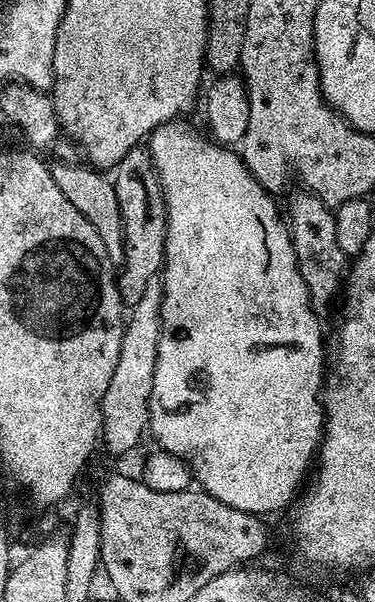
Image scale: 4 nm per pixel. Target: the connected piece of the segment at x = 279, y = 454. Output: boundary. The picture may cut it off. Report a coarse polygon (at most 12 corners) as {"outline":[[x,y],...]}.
{"outline":[[181,122],[148,434],[266,517],[325,433],[276,198]]}

